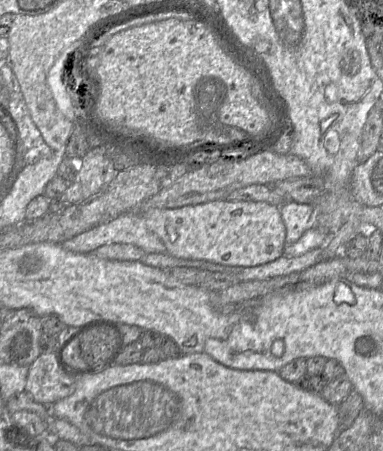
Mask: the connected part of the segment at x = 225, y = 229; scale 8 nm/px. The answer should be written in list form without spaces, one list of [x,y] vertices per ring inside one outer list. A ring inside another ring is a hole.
[[[216,200],[174,209],[151,209],[142,216],[147,227],[164,243],[167,253],[182,259],[202,259],[222,265],[255,267],[284,255],[286,228],[280,207],[266,202]]]

